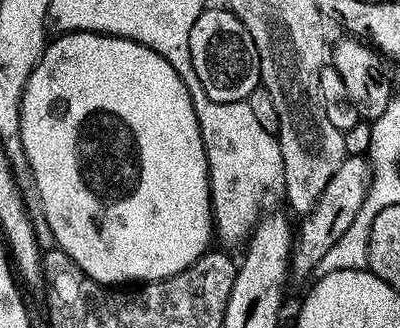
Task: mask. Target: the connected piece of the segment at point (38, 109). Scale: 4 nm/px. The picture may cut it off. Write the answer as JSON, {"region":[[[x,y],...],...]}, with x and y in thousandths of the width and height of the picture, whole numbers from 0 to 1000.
{"region":[[[173,98],[135,113],[110,143],[108,174],[73,226],[53,311],[53,396],[45,448],[78,509],[88,546],[88,585],[118,668],[118,695],[138,716],[145,765],[178,793],[213,838],[248,866],[318,872],[330,860],[418,854],[453,835],[508,784],[533,744],[533,649],[528,567],[518,546],[518,463],[508,454],[508,412],[498,402],[498,363],[463,250],[403,165],[338,122],[243,98]]]}

